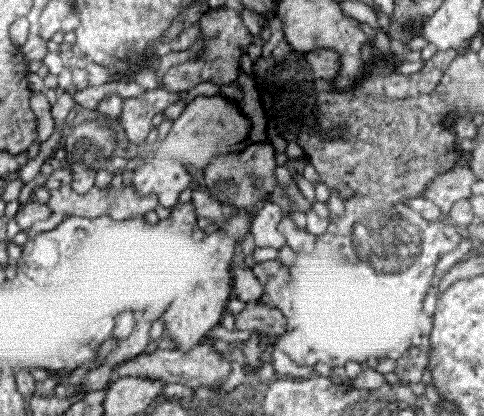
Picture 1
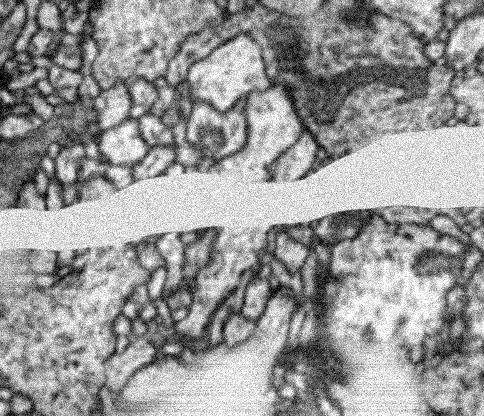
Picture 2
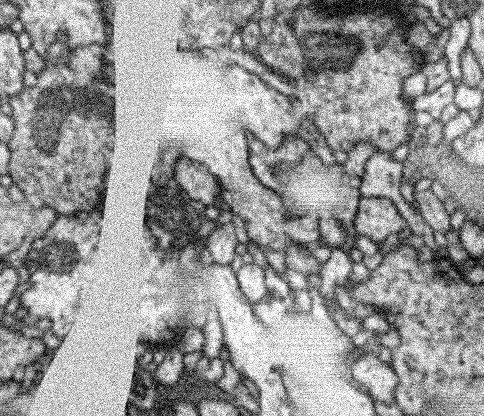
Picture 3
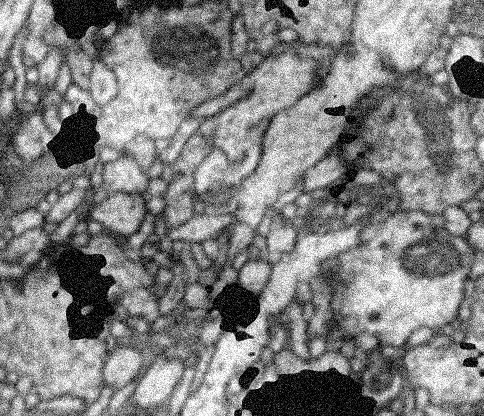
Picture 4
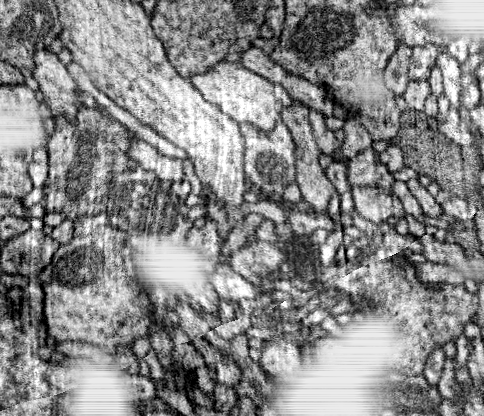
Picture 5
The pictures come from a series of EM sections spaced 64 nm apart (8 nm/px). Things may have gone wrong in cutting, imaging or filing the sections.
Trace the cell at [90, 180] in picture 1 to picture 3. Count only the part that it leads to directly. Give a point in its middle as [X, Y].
[456, 254]

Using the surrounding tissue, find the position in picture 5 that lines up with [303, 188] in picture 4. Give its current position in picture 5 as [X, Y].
[193, 186]

